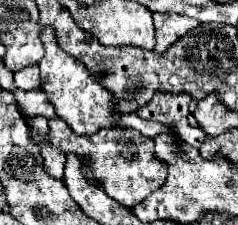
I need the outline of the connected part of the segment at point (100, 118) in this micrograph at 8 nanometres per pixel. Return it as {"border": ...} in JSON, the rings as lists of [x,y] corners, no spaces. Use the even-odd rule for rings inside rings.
{"border":[[[42,30],[40,40],[44,44],[44,56],[40,60],[40,80],[42,80],[42,90],[48,94],[50,104],[56,110],[56,118],[64,120],[76,134],[94,134],[96,130],[102,128],[114,128],[116,126],[116,104],[112,102],[112,94],[104,90],[86,70],[84,64],[76,62],[76,58],[64,54],[56,46],[56,34],[52,30]],[[116,112],[116,116],[114,116]]]}

